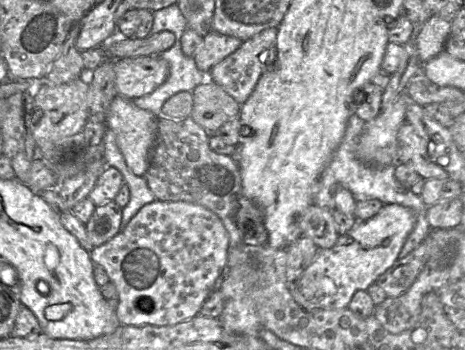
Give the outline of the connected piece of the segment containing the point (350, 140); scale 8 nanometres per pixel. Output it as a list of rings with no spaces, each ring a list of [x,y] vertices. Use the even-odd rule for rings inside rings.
[[[356,113],[349,117],[342,142],[320,176],[314,193],[314,204],[329,210],[335,210],[334,192],[336,187],[342,186],[353,194],[356,201],[377,199],[384,205],[398,204],[409,208],[415,214],[415,225],[399,252],[399,258],[404,258],[417,248],[430,232],[430,226],[426,219],[427,206],[424,205],[419,195],[414,194],[410,189],[397,181],[394,176],[395,166],[373,167],[361,162],[357,158],[356,148],[364,126],[365,121]]]

